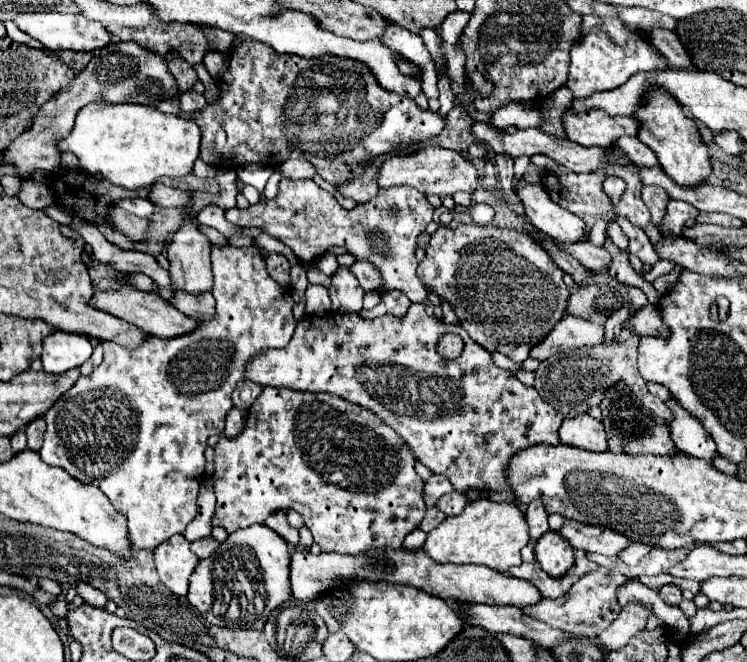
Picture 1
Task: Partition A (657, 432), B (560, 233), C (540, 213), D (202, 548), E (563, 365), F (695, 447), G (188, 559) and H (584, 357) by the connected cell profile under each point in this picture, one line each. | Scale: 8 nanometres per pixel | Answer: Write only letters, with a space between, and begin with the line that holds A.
A
B C
D
E H
F
G

